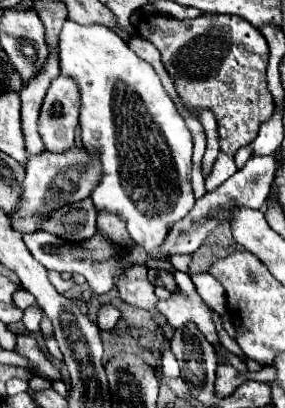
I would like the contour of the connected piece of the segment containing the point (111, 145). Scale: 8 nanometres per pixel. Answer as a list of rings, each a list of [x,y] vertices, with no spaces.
[[[71,19],[61,29],[61,73],[73,77],[81,91],[81,141],[87,149],[101,151],[103,177],[91,193],[97,211],[119,213],[127,223],[127,231],[135,243],[139,243],[153,261],[165,261],[161,245],[175,225],[195,205],[191,189],[191,133],[185,127],[183,117],[177,113],[173,101],[165,93],[153,67],[137,57],[113,31],[101,25],[79,25]]]

